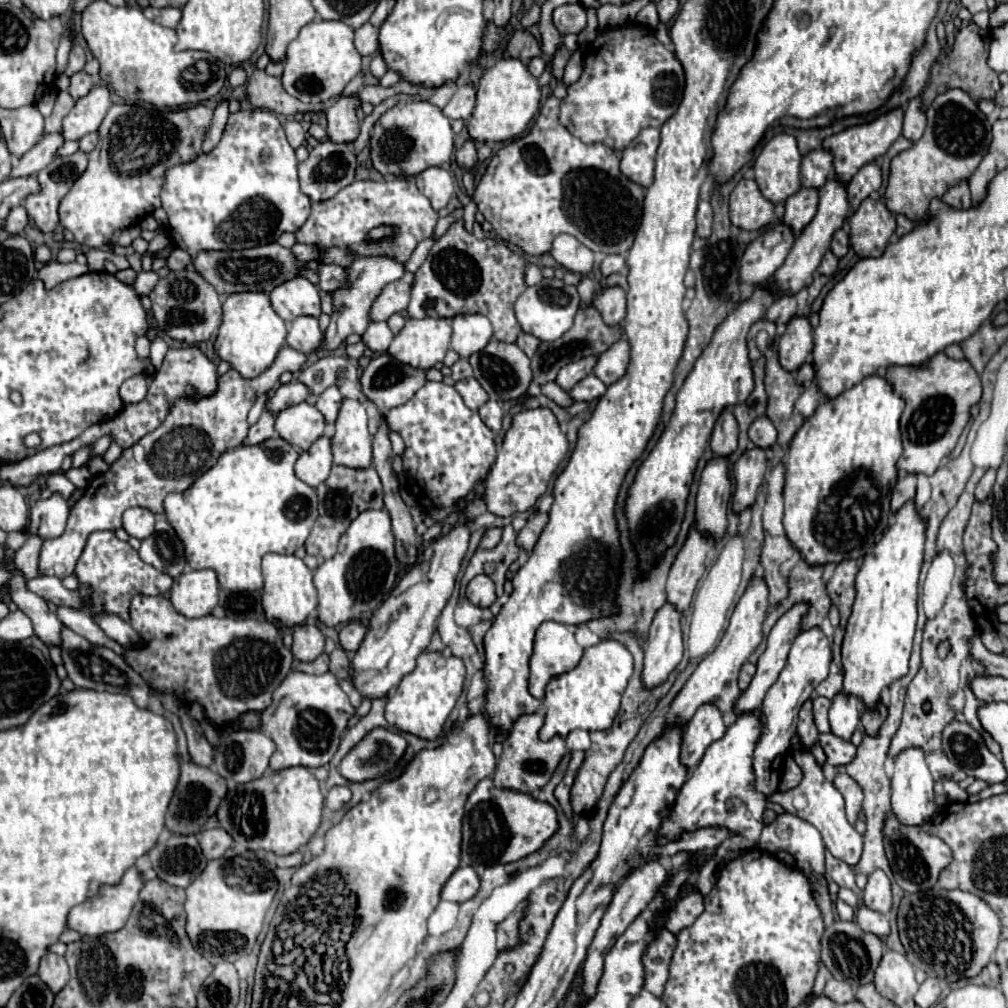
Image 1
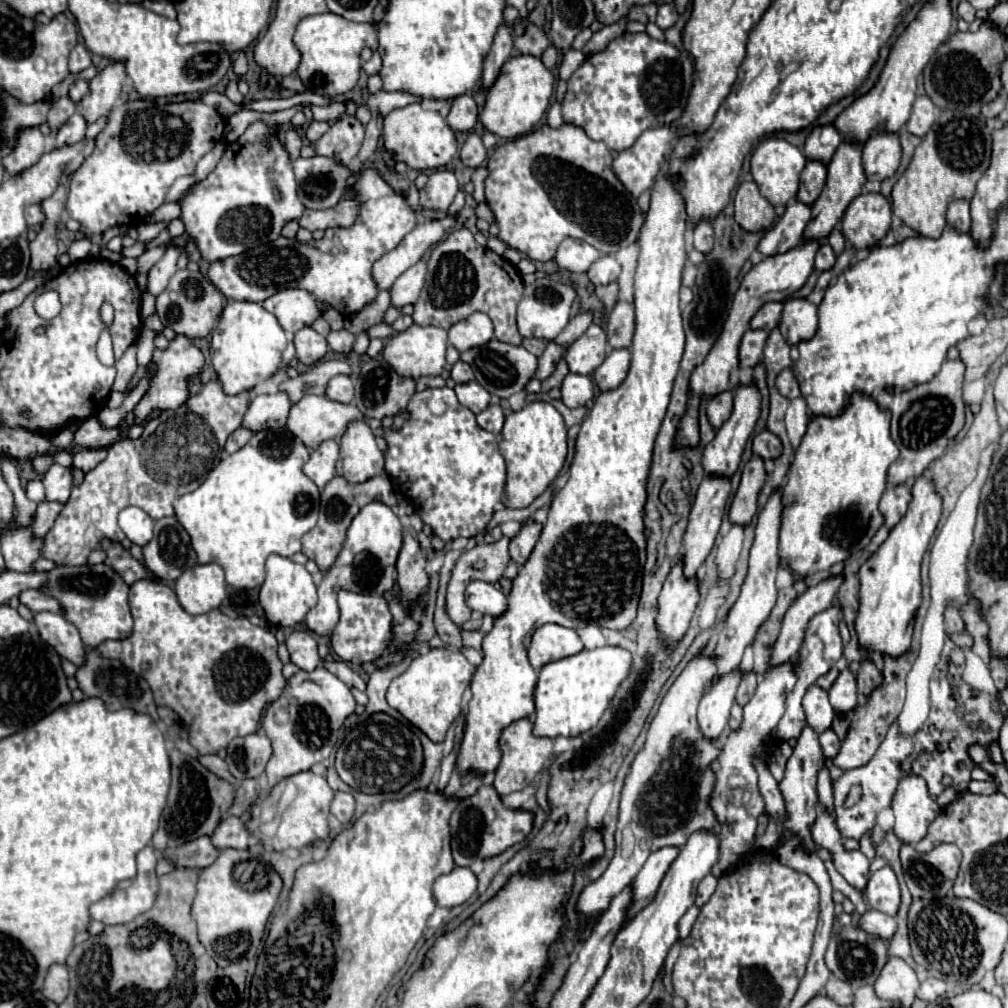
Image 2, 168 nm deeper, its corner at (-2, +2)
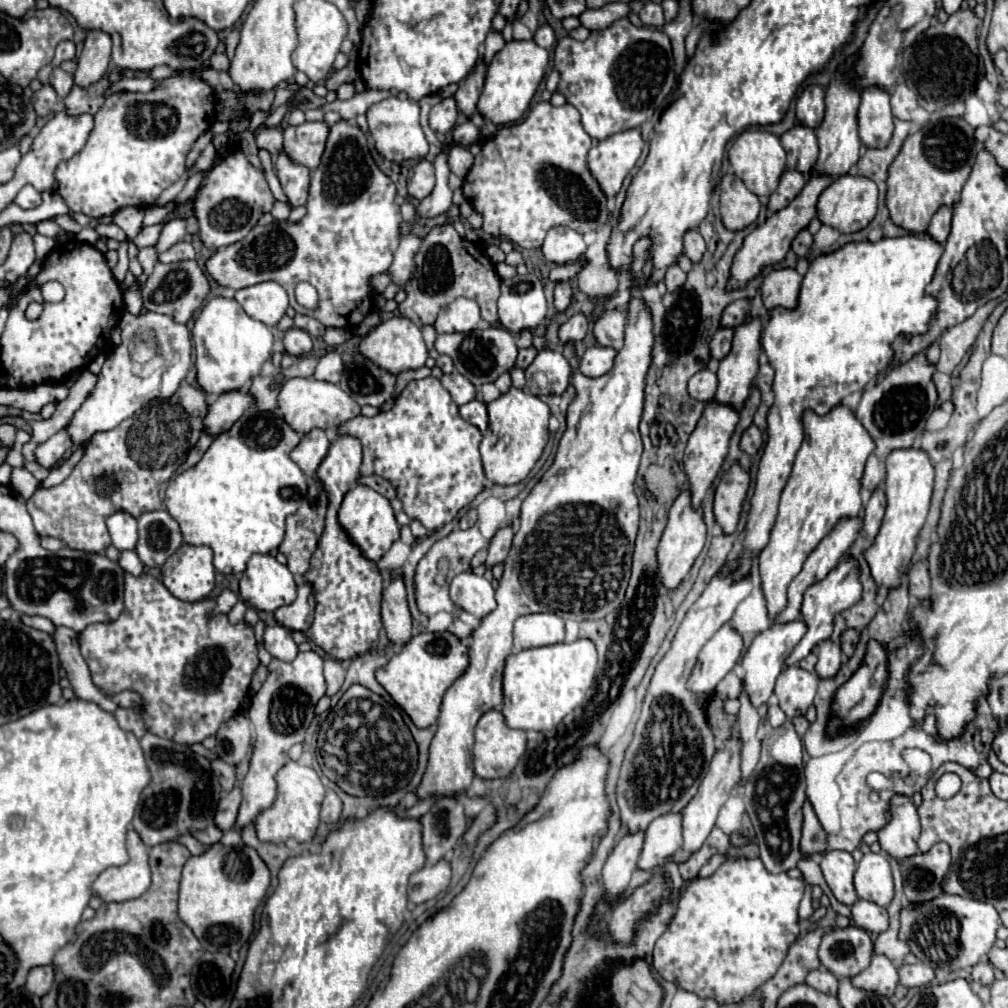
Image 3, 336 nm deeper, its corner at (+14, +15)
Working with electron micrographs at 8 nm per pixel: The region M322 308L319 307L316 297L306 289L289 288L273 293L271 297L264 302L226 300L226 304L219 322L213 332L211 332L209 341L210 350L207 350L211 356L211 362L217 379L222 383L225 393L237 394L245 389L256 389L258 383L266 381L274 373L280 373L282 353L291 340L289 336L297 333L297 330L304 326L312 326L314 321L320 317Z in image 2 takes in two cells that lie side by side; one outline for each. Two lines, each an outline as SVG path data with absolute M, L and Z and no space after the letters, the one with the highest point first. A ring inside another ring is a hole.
M289 288L273 293L263 302L264 309L275 315L289 336L318 320L322 308L306 289Z
M226 300L226 304L219 322L213 332L211 332L209 341L210 350L207 350L211 356L211 362L217 379L222 383L225 393L237 394L245 389L256 389L258 383L266 381L268 377L272 377L274 373L280 373L279 365L281 365L282 353L285 351L287 344L291 340L284 328L280 326L280 322L268 310L264 309L263 302Z

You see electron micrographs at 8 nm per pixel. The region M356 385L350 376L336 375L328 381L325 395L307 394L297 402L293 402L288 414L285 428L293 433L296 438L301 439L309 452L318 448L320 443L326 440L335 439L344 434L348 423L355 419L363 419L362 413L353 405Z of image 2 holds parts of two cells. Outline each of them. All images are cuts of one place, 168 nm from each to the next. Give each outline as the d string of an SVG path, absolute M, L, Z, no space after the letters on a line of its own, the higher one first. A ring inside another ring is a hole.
M336 375L328 381L325 397L340 404L351 404L355 397L356 385L350 376Z
M307 394L297 402L293 402L285 428L288 428L288 431L293 433L296 438L301 439L308 451L312 452L323 441L330 439L338 441L346 431L348 423L355 419L363 419L363 415L353 403L340 404L337 401L330 401L325 395Z

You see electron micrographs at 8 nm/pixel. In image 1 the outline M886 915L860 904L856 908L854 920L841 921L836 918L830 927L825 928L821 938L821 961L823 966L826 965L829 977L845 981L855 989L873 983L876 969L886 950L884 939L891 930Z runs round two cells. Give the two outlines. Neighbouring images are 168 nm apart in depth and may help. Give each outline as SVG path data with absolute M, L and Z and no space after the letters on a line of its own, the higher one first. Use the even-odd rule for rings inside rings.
M860 904L856 908L854 920L862 928L862 931L885 939L891 930L891 925L888 923L886 915Z
M836 918L830 927L825 928L821 938L821 961L823 966L826 965L829 977L837 981L845 981L855 989L873 983L876 969L885 950L884 939L862 931L855 920L841 921Z

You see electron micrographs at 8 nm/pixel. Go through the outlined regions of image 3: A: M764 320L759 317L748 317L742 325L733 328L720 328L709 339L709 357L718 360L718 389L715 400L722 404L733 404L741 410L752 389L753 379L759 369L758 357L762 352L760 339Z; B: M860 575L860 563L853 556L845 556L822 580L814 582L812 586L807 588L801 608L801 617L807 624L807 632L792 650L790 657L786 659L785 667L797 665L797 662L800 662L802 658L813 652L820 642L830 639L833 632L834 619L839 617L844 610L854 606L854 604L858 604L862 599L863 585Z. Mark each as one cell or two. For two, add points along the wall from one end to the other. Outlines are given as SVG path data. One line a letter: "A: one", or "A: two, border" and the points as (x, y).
A: two, border (734, 329), (731, 347), (719, 361)
B: one

